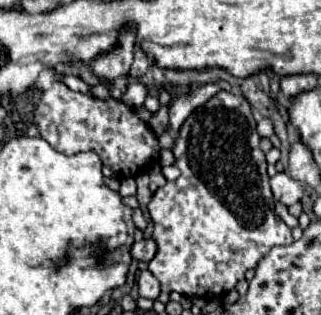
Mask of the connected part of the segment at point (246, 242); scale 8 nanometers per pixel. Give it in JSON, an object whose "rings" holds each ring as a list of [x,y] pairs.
{"rings":[[[219,91],[181,125],[179,137],[171,147],[181,177],[159,187],[149,203],[155,227],[153,239],[157,241],[157,255],[149,261],[149,271],[161,283],[161,291],[177,291],[185,297],[223,297],[235,289],[247,269],[257,267],[271,247],[293,243],[291,229],[275,215],[267,161],[259,149],[259,133],[255,129],[247,99],[229,91]]]}

